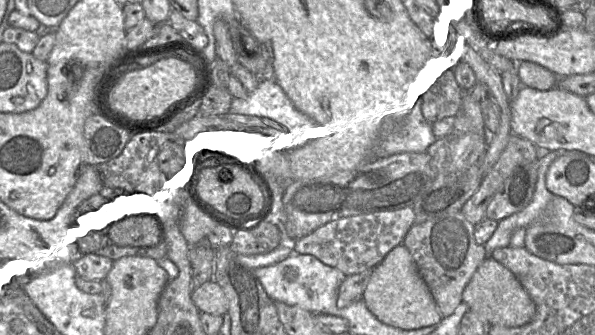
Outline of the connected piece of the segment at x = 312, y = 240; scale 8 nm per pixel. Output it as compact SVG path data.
M408 206L393 211L338 218L291 242L295 253L313 255L345 276L350 276L377 266L394 247L403 242L414 222L414 209Z

